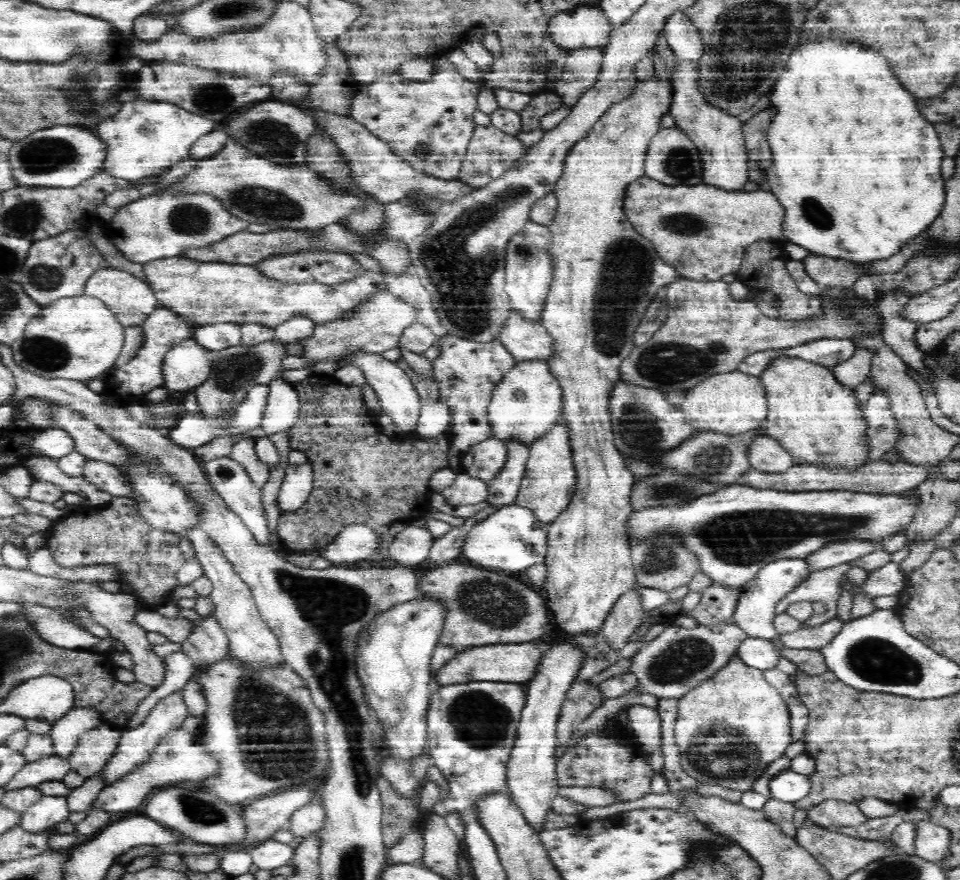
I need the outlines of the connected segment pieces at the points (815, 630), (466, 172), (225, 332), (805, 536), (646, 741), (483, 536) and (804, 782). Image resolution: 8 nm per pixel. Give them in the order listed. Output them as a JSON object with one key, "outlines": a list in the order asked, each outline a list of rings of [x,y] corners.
{"outlines":[[[[835,617],[815,627],[802,627],[794,632],[781,634],[779,635],[780,643],[782,643],[782,648],[824,649],[842,630],[843,624],[843,620]]],[[[475,124],[458,179],[475,188],[485,187],[490,179],[501,177],[507,170],[514,168],[528,150],[529,146],[521,143],[516,136],[502,132],[492,124]]],[[[233,322],[197,325],[192,333],[192,338],[200,346],[212,352],[225,350],[241,344],[241,325]]],[[[726,485],[722,489],[719,489],[712,494],[706,494],[704,497],[700,497],[686,505],[677,505],[676,508],[656,508],[656,509],[644,509],[634,510],[634,518],[629,520],[629,540],[630,548],[634,541],[643,541],[646,537],[653,535],[654,533],[674,533],[676,537],[682,539],[684,547],[688,551],[696,554],[698,562],[700,563],[700,571],[702,573],[710,575],[712,581],[716,584],[724,585],[727,587],[737,587],[740,589],[742,585],[746,585],[752,581],[758,574],[759,570],[762,570],[764,566],[780,559],[795,559],[806,558],[809,554],[817,553],[818,550],[824,548],[824,546],[832,545],[834,542],[842,542],[858,539],[859,541],[868,540],[884,540],[888,537],[894,537],[900,532],[904,532],[909,528],[909,525],[916,520],[916,514],[920,512],[921,495],[918,490],[902,491],[896,494],[876,494],[867,491],[851,491],[851,490],[810,490],[810,491],[776,491],[776,490],[761,490],[754,489],[748,486],[741,485]]],[[[632,705],[627,710],[628,720],[631,723],[631,731],[640,742],[640,746],[648,753],[650,767],[653,768],[653,782],[650,793],[666,794],[669,792],[667,782],[661,770],[665,766],[662,753],[662,722],[658,712],[654,708],[644,705]]],[[[514,502],[498,508],[489,517],[476,522],[464,540],[460,558],[486,569],[514,572],[525,570],[533,564],[545,562],[548,527],[549,525],[538,520],[530,509],[522,508]]],[[[784,770],[770,781],[770,798],[796,803],[808,797],[812,788],[812,779],[808,775]]]]}

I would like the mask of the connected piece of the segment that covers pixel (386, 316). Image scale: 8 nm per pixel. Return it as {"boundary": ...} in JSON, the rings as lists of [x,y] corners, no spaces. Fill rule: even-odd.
{"boundary":[[[380,292],[370,297],[348,316],[338,321],[326,322],[326,324],[314,326],[314,332],[308,339],[302,340],[304,354],[300,357],[311,359],[312,364],[306,368],[312,368],[317,362],[333,359],[351,348],[358,351],[368,351],[370,354],[378,354],[398,347],[402,331],[415,320],[415,310],[403,298],[394,296],[389,292]]]}

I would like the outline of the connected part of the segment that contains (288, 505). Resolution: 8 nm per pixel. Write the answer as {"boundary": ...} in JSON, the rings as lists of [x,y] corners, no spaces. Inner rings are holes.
{"boundary":[[[310,463],[300,466],[286,466],[286,474],[282,480],[281,490],[277,501],[283,511],[292,512],[306,504],[308,495],[314,488],[313,470]]]}

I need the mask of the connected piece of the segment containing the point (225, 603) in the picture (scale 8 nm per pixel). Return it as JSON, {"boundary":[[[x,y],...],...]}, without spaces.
{"boundary":[[[192,527],[185,532],[195,550],[195,557],[200,561],[203,573],[212,581],[213,591],[209,594],[214,601],[213,617],[220,623],[222,630],[228,635],[229,655],[246,666],[266,668],[266,666],[286,665],[280,653],[278,637],[274,635],[267,622],[260,616],[250,587],[234,570],[233,564],[224,556],[222,549],[207,536],[202,527]]]}

